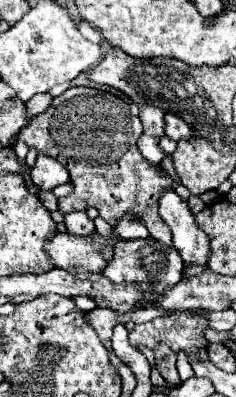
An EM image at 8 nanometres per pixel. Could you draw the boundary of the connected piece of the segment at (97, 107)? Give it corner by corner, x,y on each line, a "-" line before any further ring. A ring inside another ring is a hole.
70,87
60,97
52,99
44,113
30,119
16,139
58,159
68,169
74,191
68,197
58,199
60,213
96,207
100,217
110,225
116,225
124,215
132,215
148,227
156,241
172,245
170,229
158,215
158,199
164,189
174,189
174,181
160,165
156,167
144,161
136,147
140,135
142,123
130,113
126,101
98,89

